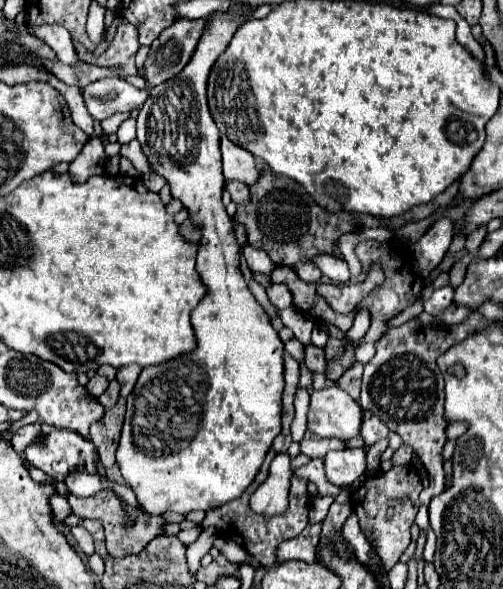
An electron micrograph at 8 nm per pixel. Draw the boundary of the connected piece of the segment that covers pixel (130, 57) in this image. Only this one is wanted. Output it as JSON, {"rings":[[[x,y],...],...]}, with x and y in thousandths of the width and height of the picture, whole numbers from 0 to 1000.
{"rings":[[[239,41],[231,48],[227,68],[219,71],[215,85],[197,95],[185,93],[163,75],[147,71],[147,85],[159,98],[159,105],[187,109],[187,112],[207,112],[207,115],[235,115],[235,129],[250,132],[250,129],[266,129],[270,126],[270,112],[266,112],[266,95],[278,81],[274,71],[274,54],[266,41]]]}

